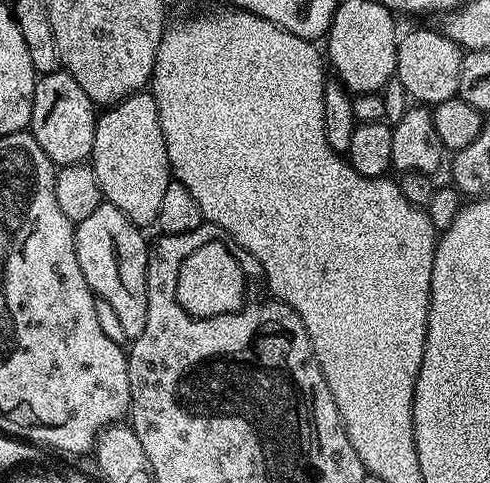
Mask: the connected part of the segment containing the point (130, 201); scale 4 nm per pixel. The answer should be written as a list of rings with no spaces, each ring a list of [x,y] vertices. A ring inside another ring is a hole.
[[[151,92],[132,93],[115,105],[107,106],[97,116],[90,164],[103,200],[118,207],[135,225],[155,226],[158,207],[173,176],[168,168],[166,139],[158,123],[158,107]]]

